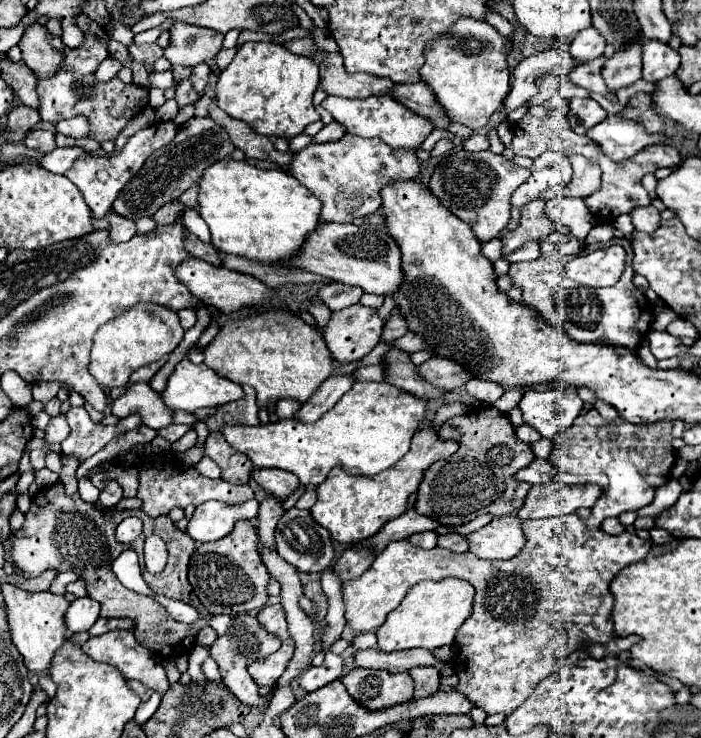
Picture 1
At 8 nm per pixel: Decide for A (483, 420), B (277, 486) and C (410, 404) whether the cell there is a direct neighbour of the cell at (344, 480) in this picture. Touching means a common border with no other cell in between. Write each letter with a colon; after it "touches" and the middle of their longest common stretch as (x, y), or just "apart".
A: touches (440, 459)
B: apart
C: touches (379, 472)

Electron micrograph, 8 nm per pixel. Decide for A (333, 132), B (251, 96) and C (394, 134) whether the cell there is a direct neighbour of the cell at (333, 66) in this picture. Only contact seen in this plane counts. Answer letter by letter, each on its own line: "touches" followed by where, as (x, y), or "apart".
A: apart
B: touches (318, 69)
C: touches (361, 98)

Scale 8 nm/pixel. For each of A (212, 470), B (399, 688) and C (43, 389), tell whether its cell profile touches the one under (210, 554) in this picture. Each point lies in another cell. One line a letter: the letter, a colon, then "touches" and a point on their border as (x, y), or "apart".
A: apart
B: apart
C: apart

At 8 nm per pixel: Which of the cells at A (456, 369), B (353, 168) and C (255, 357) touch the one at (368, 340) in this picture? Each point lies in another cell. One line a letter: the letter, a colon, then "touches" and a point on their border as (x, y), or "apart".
A: apart
B: apart
C: touches (328, 348)

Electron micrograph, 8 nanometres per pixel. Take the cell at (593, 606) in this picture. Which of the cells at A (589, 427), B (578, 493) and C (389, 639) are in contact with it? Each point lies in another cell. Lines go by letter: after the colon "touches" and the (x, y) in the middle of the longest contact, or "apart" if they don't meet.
A: touches (644, 478)
B: touches (548, 517)
C: touches (436, 580)

